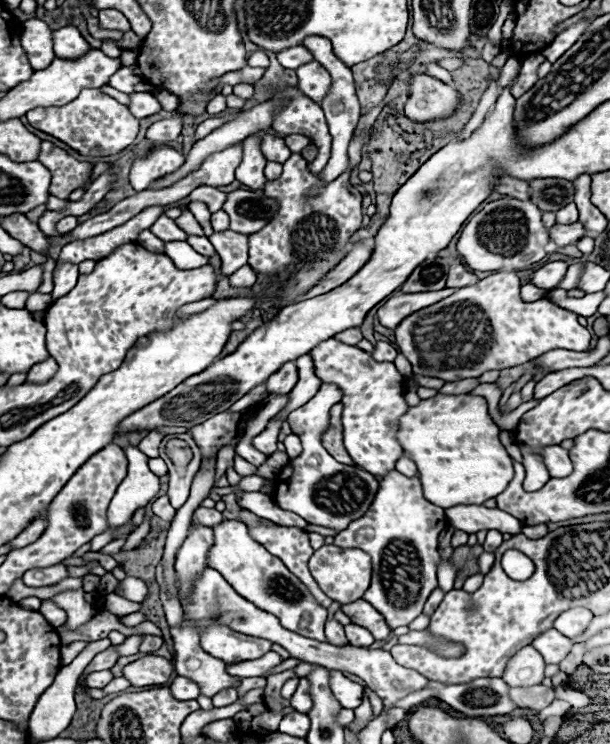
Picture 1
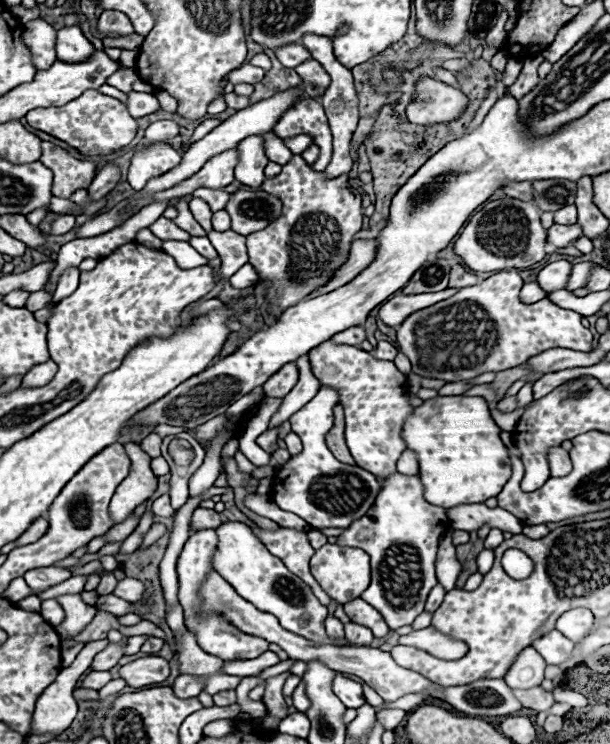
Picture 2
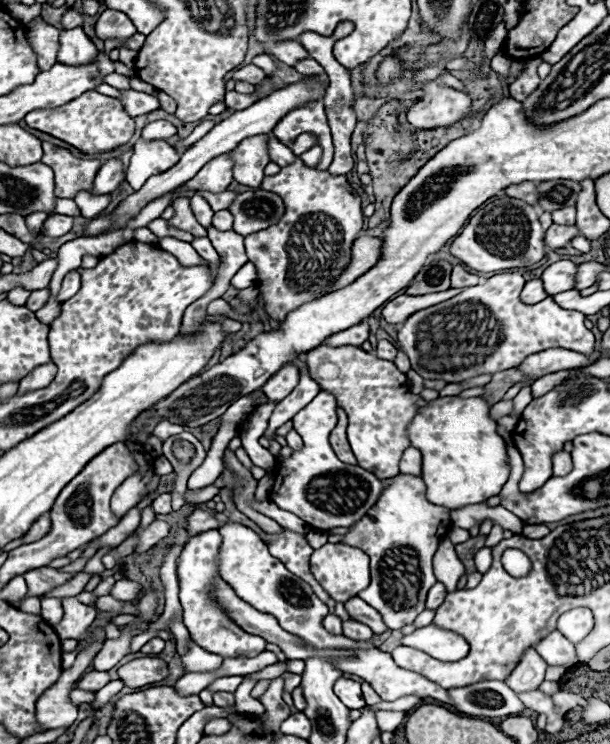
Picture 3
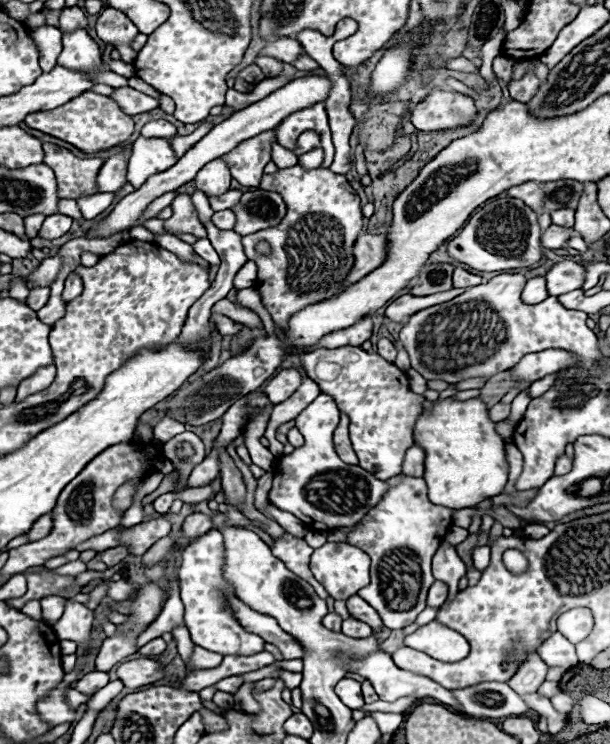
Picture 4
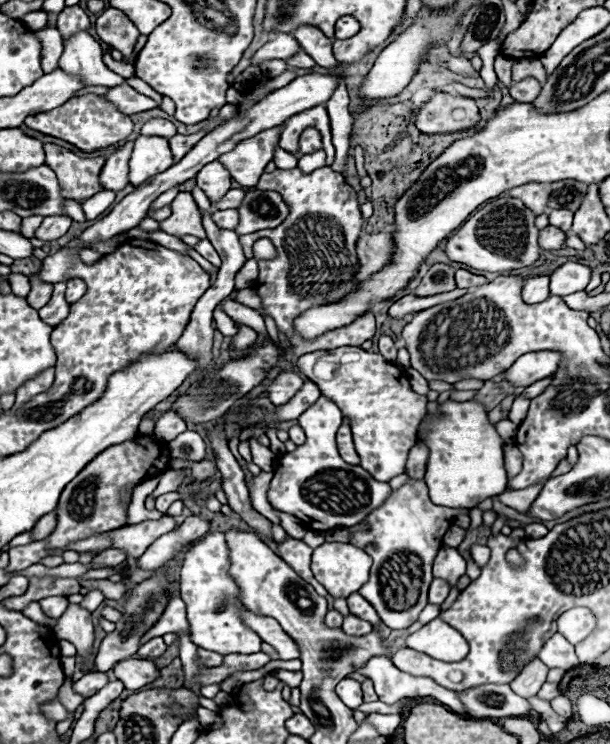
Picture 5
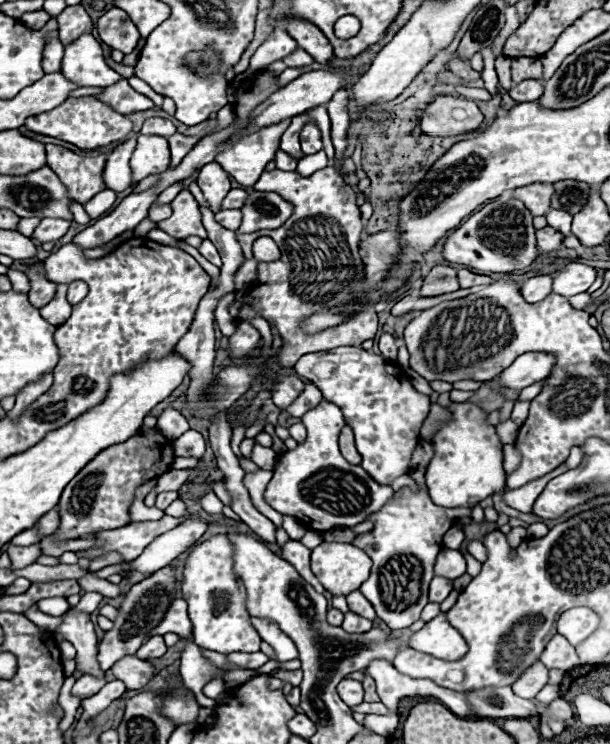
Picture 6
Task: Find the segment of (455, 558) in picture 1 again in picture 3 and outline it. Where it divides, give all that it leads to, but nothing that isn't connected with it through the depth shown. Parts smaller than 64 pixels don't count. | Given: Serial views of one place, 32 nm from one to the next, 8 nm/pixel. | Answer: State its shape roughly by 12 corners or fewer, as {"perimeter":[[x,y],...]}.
{"perimeter":[[482,536],[456,546],[458,558],[466,568],[458,588],[466,586],[466,576],[476,570],[474,554],[484,546]]}

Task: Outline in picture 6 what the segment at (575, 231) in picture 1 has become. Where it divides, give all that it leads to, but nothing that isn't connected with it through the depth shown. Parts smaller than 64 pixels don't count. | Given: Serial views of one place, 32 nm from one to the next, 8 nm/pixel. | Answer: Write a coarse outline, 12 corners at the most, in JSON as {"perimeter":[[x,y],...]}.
{"perimeter":[[550,226],[538,230],[542,252],[560,250],[564,236]]}

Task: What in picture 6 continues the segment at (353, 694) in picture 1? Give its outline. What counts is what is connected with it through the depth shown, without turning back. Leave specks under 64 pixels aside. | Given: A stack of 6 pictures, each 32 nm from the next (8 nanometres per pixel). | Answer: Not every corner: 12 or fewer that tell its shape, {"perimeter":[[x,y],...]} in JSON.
{"perimeter":[[350,678],[338,684],[340,698],[352,708],[362,702],[360,682]]}

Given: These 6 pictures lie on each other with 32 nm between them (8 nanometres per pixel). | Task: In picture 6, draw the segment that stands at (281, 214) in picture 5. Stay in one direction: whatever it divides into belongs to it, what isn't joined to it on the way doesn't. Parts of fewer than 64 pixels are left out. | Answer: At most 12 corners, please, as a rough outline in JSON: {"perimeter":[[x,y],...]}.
{"perimeter":[[250,192],[240,234],[274,230],[292,204],[274,192]]}

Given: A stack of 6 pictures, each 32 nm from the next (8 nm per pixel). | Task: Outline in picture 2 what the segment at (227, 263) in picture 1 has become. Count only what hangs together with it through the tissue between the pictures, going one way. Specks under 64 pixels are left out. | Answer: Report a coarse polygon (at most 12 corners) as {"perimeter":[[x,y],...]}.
{"perimeter":[[208,234],[222,258],[220,278],[228,280],[248,262],[246,236]]}

